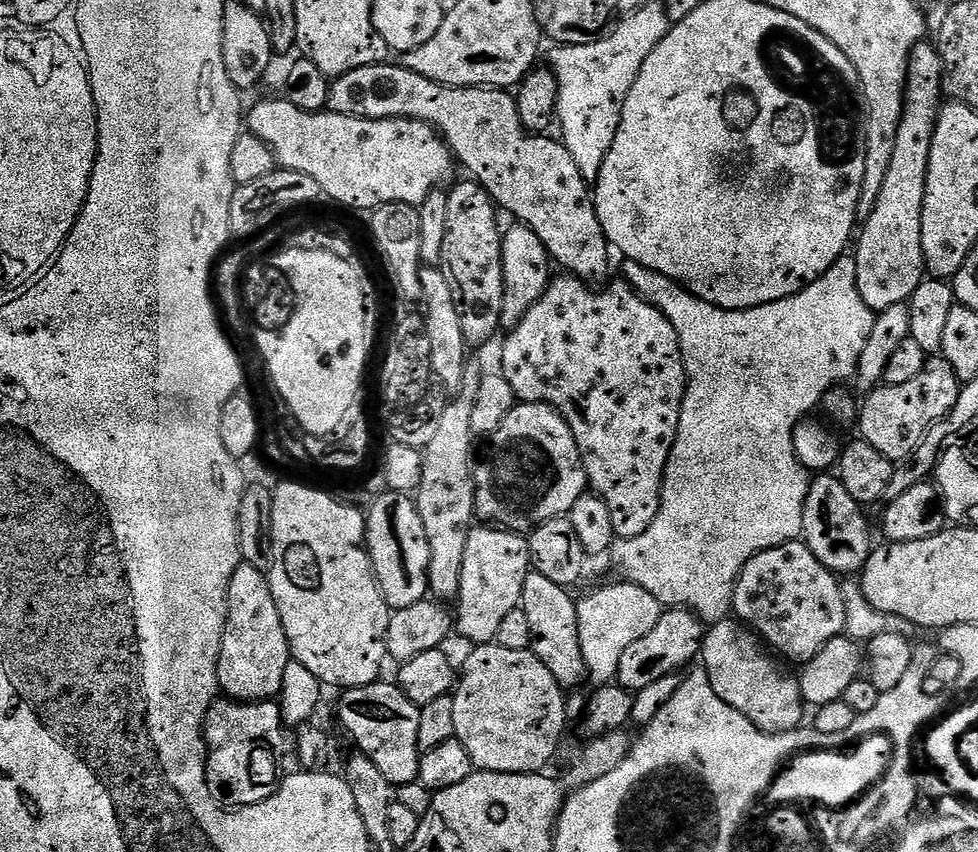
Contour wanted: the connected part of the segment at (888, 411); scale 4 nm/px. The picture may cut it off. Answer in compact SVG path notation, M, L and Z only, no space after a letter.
M933 355L925 359L922 374L910 378L910 382L877 386L863 397L859 435L867 444L874 446L878 454L886 454L886 458L893 462L904 460L939 420L952 413L961 387L962 381L954 374L950 362L946 362L943 355Z

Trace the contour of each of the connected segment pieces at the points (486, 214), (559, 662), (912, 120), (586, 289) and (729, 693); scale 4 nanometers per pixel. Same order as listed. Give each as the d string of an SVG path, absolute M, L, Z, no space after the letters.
M464 178L448 192L446 202L446 238L442 238L440 264L446 282L450 282L450 294L454 294L454 306L462 322L465 345L484 344L495 332L501 331L502 314L502 227L496 221L498 209L488 191L471 178Z
M532 570L526 578L526 586L522 586L522 598L520 608L530 621L530 638L532 647L530 651L537 656L554 674L554 678L565 690L576 688L583 682L584 676L589 675L589 668L582 658L582 642L578 634L578 610L577 601L572 600L573 593L569 589L558 586L558 582L550 582L546 574Z
M928 43L916 44L910 54L894 158L890 158L890 170L886 170L886 182L878 194L878 202L874 202L870 218L863 221L864 233L854 253L858 290L862 294L862 302L866 302L874 313L890 306L907 304L914 290L918 290L920 283L926 279L922 254L922 206L926 198L930 148L934 142L944 90L944 63L939 47Z
M560 274L557 280L555 277L542 294L542 298L538 298L538 302L534 302L534 306L530 306L530 310L526 310L526 318L522 318L522 322L518 322L518 326L505 335L508 337L505 338L504 349L500 352L501 366L499 365L499 367L502 369L506 382L510 382L517 398L529 404L549 404L570 426L570 430L578 442L580 457L584 459L584 469L588 472L591 491L595 495L601 496L606 502L606 506L610 506L610 518L614 521L616 535L623 538L644 533L646 526L650 526L650 522L654 522L654 518L658 514L664 471L667 459L670 458L670 450L674 446L674 438L678 434L684 391L688 389L688 375L682 362L680 335L676 333L676 328L666 318L666 314L641 298L629 284L623 282L611 284L604 286L609 286L609 288L595 292L592 289L595 287L591 283L579 280L574 275Z
M729 618L711 625L704 633L699 659L710 678L710 686L714 686L714 694L718 694L726 706L734 706L738 714L750 718L758 730L770 734L792 732L805 723L806 703L799 679L792 677L760 637L743 623Z

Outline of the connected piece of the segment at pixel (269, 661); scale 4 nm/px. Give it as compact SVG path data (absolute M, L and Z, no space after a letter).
M243 562L236 567L228 587L228 614L220 647L217 687L229 699L244 703L275 699L282 686L288 639L286 630L282 630L282 618L276 616L278 606L265 573Z

